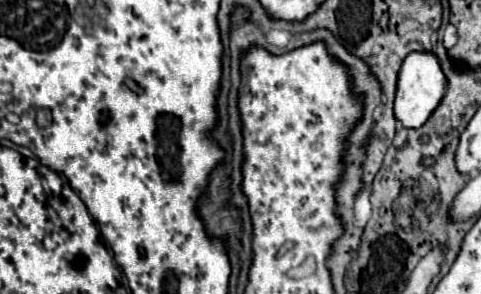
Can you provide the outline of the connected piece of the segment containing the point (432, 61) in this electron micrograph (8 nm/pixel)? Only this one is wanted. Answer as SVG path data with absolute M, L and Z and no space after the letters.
M411 52L405 62L403 68L399 70L399 80L397 80L397 92L395 92L395 118L405 126L405 128L421 128L429 116L433 114L433 110L439 106L443 94L445 94L445 74L441 72L439 60L435 58L435 54L425 54L425 52Z

